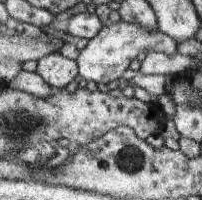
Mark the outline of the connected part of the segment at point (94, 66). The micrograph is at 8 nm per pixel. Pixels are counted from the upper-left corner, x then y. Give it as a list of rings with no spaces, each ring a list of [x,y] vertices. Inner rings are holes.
[[[120,19],[118,23],[105,25],[102,32],[93,40],[88,41],[87,45],[81,50],[77,61],[79,75],[86,81],[108,84],[118,80],[142,52],[144,54],[162,52],[168,54],[168,56],[179,53],[177,42],[170,38],[168,34],[164,34],[159,29],[156,32],[150,32],[136,22],[124,22]]]

